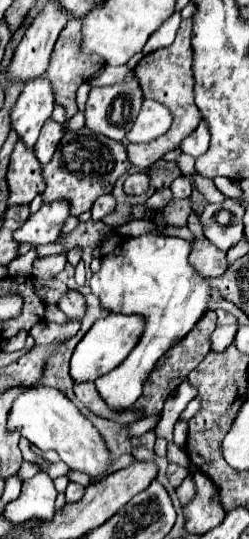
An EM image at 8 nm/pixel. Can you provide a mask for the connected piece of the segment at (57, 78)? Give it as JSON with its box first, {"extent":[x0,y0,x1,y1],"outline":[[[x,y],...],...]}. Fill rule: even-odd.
{"extent":[46,18,104,118],"outline":[[[70,18],[66,28],[60,32],[60,38],[54,46],[54,52],[52,52],[52,58],[50,58],[50,66],[46,70],[46,76],[50,78],[50,82],[54,84],[54,90],[56,90],[56,104],[62,104],[66,108],[66,118],[72,118],[76,112],[78,112],[78,106],[76,106],[76,90],[82,82],[90,80],[98,70],[104,68],[104,58],[98,58],[98,56],[84,56],[80,54],[78,46],[80,46],[80,40],[82,40],[82,34],[80,34],[80,18]]]}

